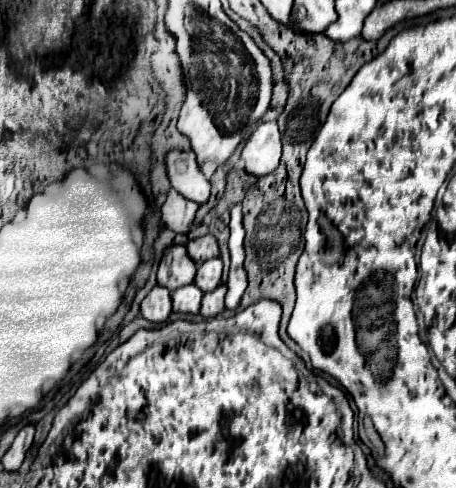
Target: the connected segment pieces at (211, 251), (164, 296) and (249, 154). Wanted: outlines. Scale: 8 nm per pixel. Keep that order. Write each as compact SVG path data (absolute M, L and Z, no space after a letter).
M206 234L202 238L194 238L186 244L188 248L188 254L190 258L196 262L196 264L202 264L210 258L218 258L220 256L220 248L218 248L218 240L212 236L212 234Z
M154 286L150 294L142 300L140 312L150 322L166 322L172 312L172 298L170 290L164 286Z
M276 120L260 124L242 150L246 170L258 178L274 172L280 164L280 156L282 156L282 136Z

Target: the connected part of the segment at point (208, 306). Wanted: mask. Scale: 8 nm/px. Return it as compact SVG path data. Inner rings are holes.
M226 284L218 286L218 290L214 290L214 292L204 294L200 314L204 318L214 318L214 316L222 314L224 312L224 296L226 296Z

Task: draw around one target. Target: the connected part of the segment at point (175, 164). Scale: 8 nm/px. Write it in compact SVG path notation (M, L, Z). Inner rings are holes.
M172 150L166 156L168 164L168 178L172 188L178 190L184 198L206 204L210 198L210 180L202 174L194 152L180 152Z

